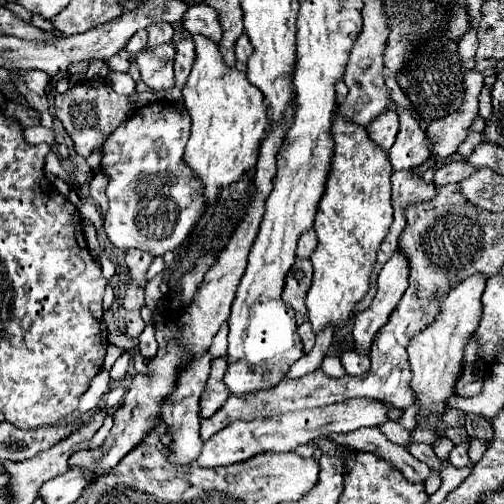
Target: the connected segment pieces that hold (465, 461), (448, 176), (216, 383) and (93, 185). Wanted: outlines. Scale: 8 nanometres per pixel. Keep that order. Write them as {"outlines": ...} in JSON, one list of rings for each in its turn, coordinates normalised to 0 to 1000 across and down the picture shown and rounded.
{"outlines":[[[[923,875],[915,883],[903,883],[903,891],[891,899],[891,919],[899,927],[931,927],[935,915],[931,915],[927,891],[931,891],[931,875]]],[[[895,319],[887,327],[875,327],[863,339],[859,363],[867,371],[891,367],[891,363],[915,363],[919,355],[927,355],[927,347],[935,347],[942,339],[942,331],[935,331],[927,319]]],[[[446,708],[419,716],[419,744],[415,744],[407,776],[399,784],[399,827],[419,827],[427,815],[435,815],[435,808],[442,808],[442,800],[458,784],[458,776],[442,760],[446,736],[450,736]]],[[[192,339],[177,363],[177,387],[185,391],[185,399],[196,407],[196,419],[208,427],[212,423],[212,387],[208,387],[208,371],[212,371],[212,347],[204,339]]]]}

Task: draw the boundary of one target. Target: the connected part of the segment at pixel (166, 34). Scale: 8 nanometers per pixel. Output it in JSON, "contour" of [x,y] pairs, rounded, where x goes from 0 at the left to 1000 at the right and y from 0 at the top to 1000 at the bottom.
{"contour":[[[308,46],[300,50],[300,58],[292,58],[292,65],[296,65],[296,81],[288,97],[308,97],[343,77],[343,54],[335,46]]]}

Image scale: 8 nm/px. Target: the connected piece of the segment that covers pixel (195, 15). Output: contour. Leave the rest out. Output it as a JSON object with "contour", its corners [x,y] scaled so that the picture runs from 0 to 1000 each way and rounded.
{"contour":[[[379,10],[359,38],[359,50],[371,65],[403,69],[427,85],[435,85],[438,65],[442,65],[435,54],[435,38],[427,38],[427,22],[403,10]]]}

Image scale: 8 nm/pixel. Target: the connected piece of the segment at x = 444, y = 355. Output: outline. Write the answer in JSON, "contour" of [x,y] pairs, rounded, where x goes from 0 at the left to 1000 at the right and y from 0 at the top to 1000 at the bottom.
{"contour":[[[938,546],[911,562],[899,577],[887,581],[887,589],[875,601],[875,617],[855,649],[823,665],[815,673],[808,696],[812,696],[812,720],[819,736],[815,768],[823,768],[827,796],[835,800],[827,843],[835,851],[851,847],[851,823],[875,823],[887,812],[887,792],[903,784],[903,760],[907,744],[915,736],[919,716],[919,692],[931,673],[931,665],[950,649],[954,637],[954,581],[962,573],[962,550]]]}

